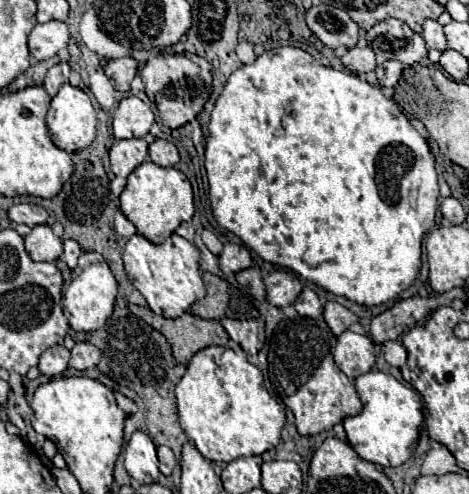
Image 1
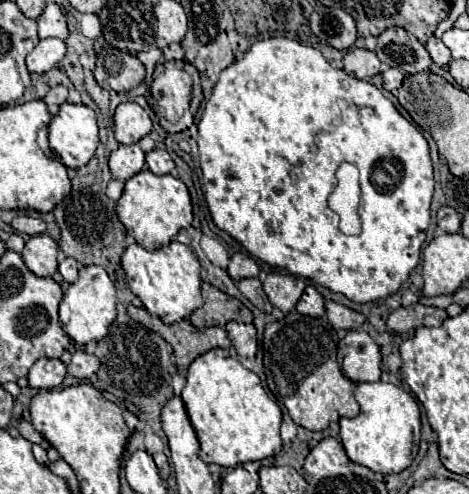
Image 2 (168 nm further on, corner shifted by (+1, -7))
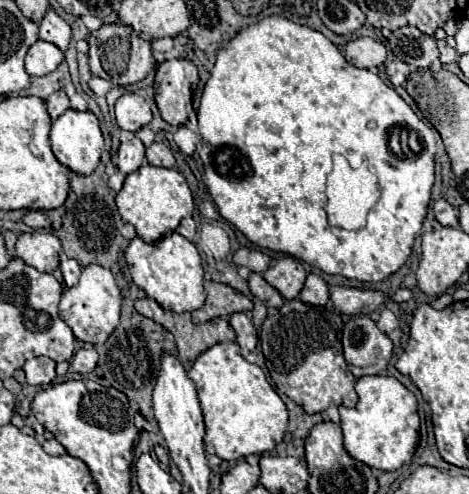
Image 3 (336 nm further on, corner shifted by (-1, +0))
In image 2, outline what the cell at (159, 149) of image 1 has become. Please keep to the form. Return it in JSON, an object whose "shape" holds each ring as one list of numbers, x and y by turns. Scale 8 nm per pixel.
{"shape":[[153,149,145,155,147,167,155,173,155,175,167,175,175,171,175,163,171,159,171,155,165,149]]}

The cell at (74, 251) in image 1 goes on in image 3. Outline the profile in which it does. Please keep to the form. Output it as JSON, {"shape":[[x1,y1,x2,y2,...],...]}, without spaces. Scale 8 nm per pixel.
{"shape":[[61,252,61,272,63,272,63,278,65,278,65,284,67,286,75,286,79,282,79,276,81,276,81,270,83,266,73,260,73,258,67,258,63,252]]}

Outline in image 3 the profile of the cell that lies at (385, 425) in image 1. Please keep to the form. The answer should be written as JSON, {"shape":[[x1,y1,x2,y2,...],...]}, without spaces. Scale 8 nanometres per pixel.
{"shape":[[363,376,357,380,355,392,359,396,357,406,351,410,343,405,338,407,347,452,371,468,401,468,413,458,419,442,420,418,415,396,393,376]]}

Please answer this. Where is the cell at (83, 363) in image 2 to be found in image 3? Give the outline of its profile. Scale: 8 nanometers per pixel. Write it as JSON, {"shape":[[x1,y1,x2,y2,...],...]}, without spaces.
{"shape":[[83,346,75,352,75,356,71,360,71,370,79,372,79,374,89,374,95,370,97,360,99,360,97,350,93,346]]}

